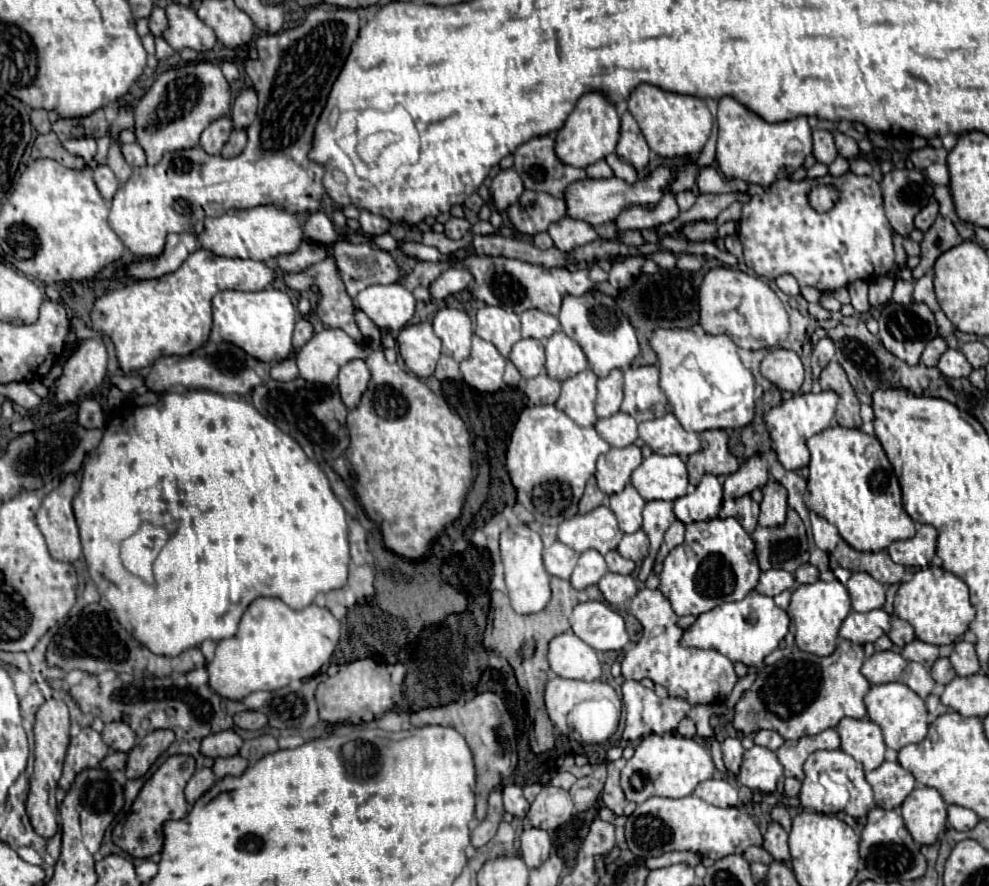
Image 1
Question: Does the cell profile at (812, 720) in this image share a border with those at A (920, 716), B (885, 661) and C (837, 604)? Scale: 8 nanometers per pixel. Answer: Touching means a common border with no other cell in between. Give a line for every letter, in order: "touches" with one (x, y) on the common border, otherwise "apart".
A: touches (864, 702)
B: touches (862, 672)
C: touches (815, 653)

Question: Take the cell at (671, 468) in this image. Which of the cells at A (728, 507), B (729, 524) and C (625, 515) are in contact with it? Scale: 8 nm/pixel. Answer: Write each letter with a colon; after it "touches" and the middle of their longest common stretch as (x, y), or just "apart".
A: apart
B: apart
C: touches (637, 491)

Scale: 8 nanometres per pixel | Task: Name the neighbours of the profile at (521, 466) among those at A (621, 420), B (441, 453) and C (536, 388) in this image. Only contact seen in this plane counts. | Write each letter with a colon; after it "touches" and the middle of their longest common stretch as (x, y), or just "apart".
A: touches (602, 437)
B: apart
C: touches (541, 404)

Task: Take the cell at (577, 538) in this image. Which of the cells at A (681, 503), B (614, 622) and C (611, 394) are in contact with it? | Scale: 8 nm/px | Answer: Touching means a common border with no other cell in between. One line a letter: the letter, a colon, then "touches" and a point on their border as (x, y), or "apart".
A: apart
B: apart
C: apart

